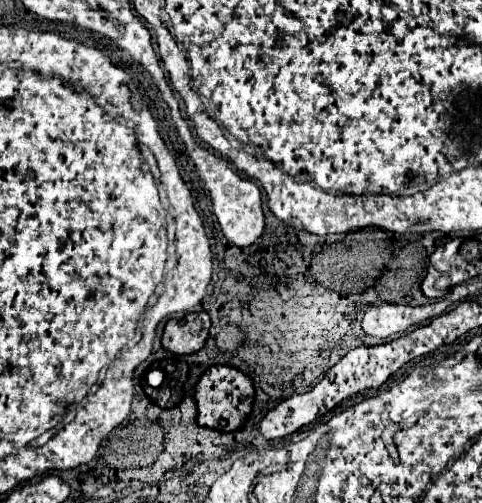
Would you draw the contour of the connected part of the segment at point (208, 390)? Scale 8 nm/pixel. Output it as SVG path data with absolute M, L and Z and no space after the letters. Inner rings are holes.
M211 366L201 376L195 388L195 400L199 410L197 422L199 426L209 426L219 432L235 432L245 424L247 416L251 414L253 398L255 398L255 386L249 376L231 366Z

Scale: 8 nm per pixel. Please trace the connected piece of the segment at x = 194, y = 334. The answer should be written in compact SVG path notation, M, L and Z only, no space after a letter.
M191 312L181 322L169 320L163 330L163 348L173 354L199 352L209 338L209 326L207 312Z

